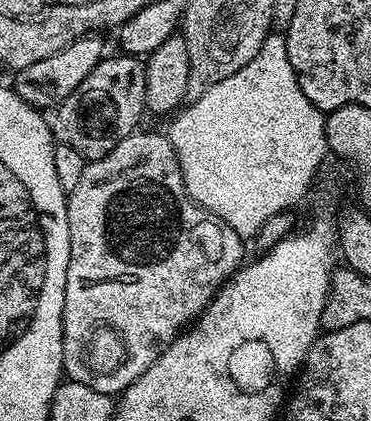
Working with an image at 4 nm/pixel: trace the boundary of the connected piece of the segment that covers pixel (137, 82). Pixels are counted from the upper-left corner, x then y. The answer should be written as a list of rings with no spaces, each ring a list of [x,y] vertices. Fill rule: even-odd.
[[[126,53],[118,54],[112,59],[111,56],[104,57],[93,69],[93,73],[89,73],[89,77],[85,77],[85,81],[81,81],[81,85],[77,85],[77,89],[73,89],[73,93],[69,93],[69,97],[65,97],[65,101],[54,108],[53,118],[50,120],[51,134],[56,140],[77,149],[77,153],[81,153],[88,161],[105,157],[105,153],[109,153],[117,144],[125,141],[125,137],[135,134],[140,126],[139,118],[145,115],[147,98],[144,60]]]

